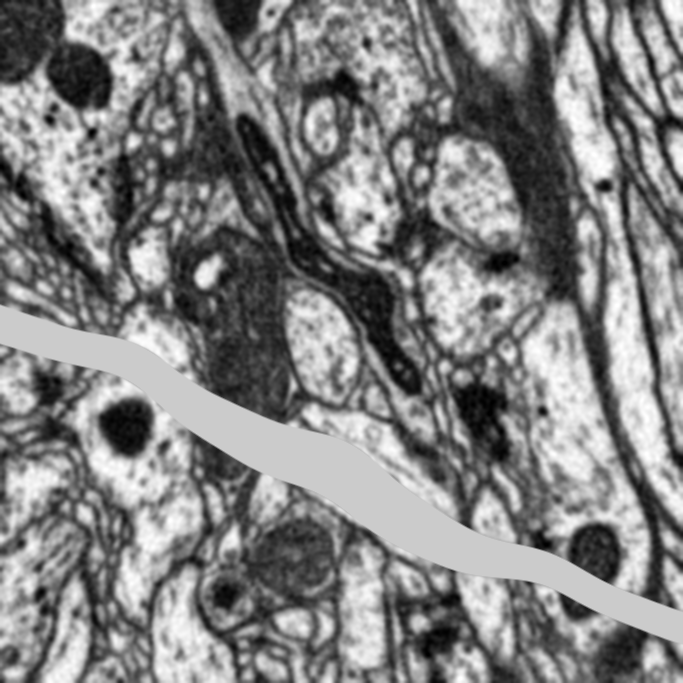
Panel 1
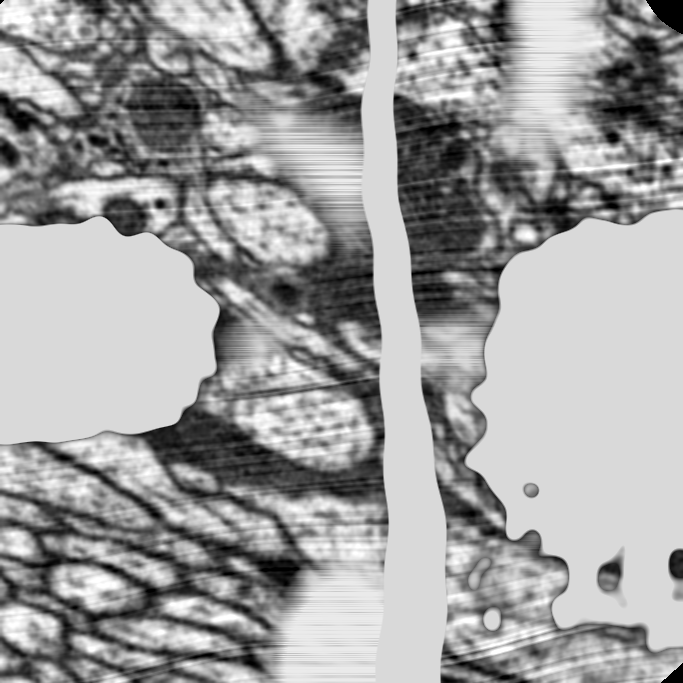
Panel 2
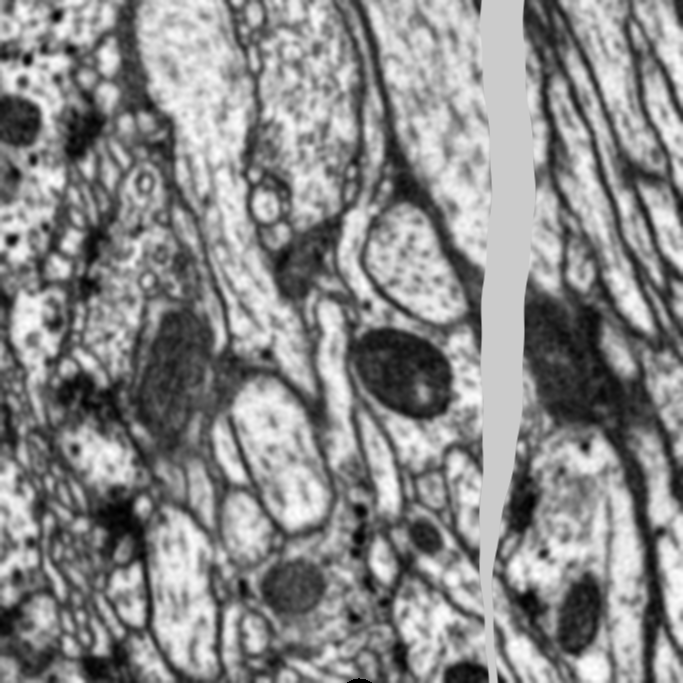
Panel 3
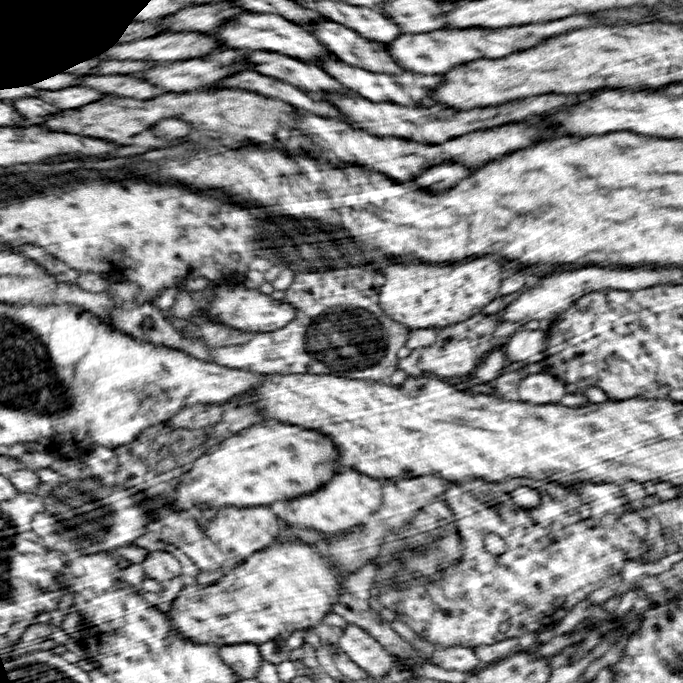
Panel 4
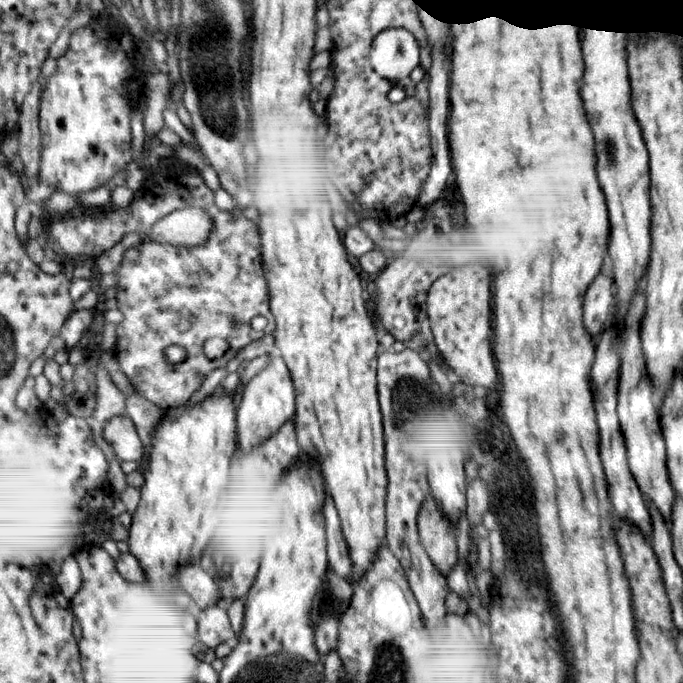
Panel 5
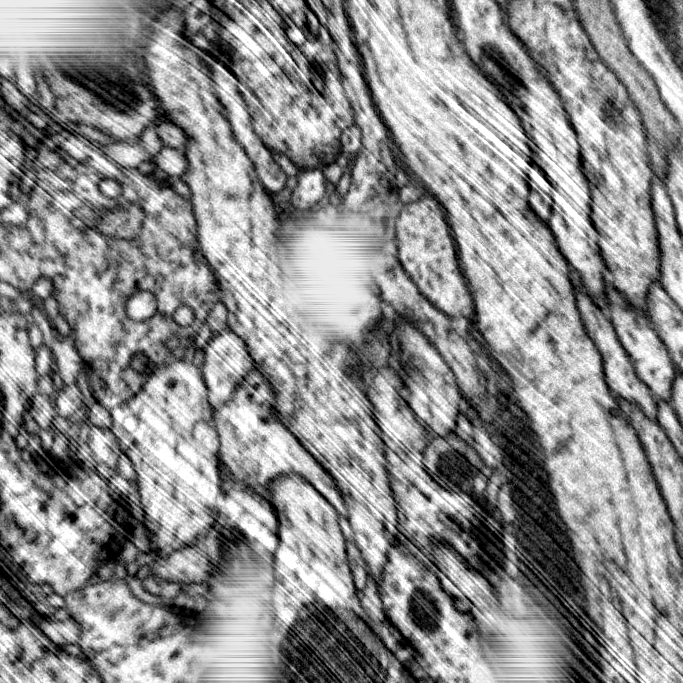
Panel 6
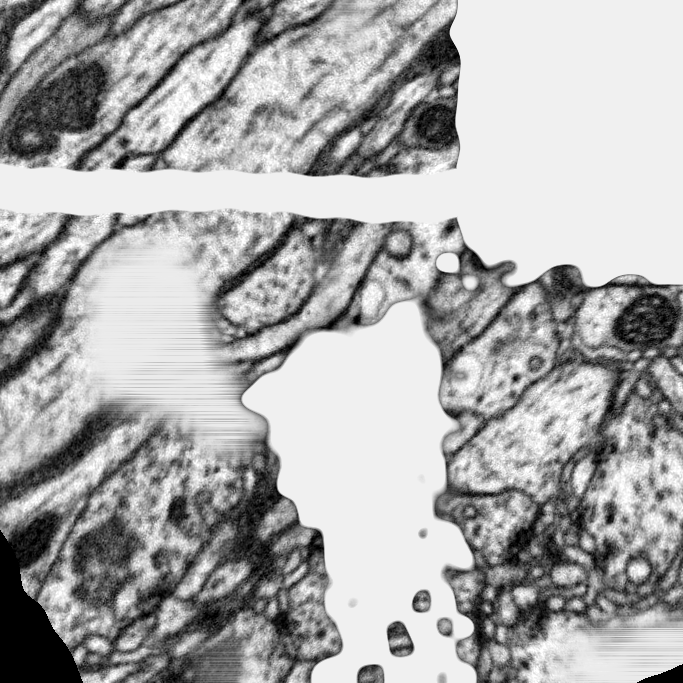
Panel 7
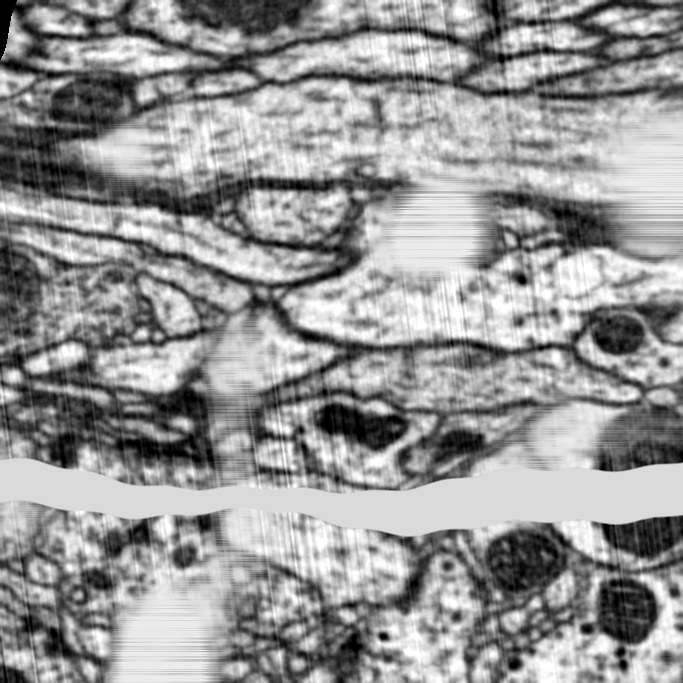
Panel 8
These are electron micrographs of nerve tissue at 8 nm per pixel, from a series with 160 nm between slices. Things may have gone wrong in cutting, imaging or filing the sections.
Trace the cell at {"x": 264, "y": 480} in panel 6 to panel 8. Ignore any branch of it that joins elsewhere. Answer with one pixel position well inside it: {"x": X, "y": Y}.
{"x": 363, "y": 440}

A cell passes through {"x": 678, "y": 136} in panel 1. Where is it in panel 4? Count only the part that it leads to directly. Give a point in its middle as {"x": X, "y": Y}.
{"x": 256, "y": 31}

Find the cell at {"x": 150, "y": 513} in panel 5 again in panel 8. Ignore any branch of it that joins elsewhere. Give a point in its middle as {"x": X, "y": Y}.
{"x": 348, "y": 559}

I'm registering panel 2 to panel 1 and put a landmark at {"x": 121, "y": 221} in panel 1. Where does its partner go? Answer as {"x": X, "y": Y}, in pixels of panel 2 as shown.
{"x": 580, "y": 182}

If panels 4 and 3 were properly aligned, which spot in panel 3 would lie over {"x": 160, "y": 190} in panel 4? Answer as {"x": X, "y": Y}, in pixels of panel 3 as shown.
{"x": 616, "y": 521}

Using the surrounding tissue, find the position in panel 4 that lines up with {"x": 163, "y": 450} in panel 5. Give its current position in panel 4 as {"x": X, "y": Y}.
{"x": 347, "y": 615}

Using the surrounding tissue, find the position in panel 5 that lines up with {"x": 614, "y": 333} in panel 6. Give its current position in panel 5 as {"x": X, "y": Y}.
{"x": 624, "y": 464}

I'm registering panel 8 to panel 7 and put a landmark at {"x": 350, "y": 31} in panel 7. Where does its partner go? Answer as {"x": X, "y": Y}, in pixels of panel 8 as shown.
{"x": 490, "y": 121}

